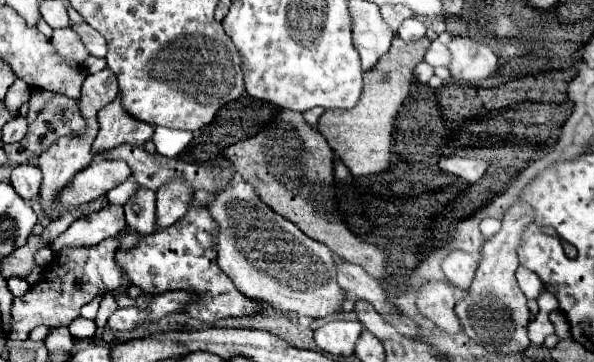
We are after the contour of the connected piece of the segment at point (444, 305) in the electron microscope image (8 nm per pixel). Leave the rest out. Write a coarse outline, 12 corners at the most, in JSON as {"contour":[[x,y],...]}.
{"contour":[[451,284],[421,286],[417,308],[445,332],[459,332]]}

